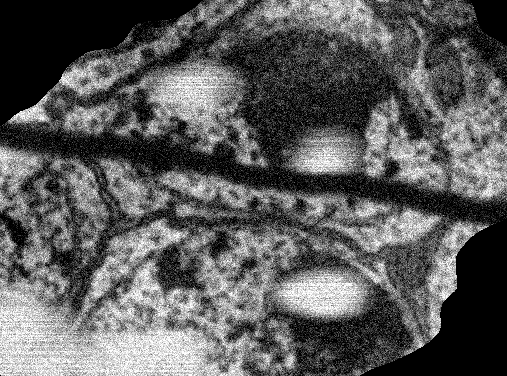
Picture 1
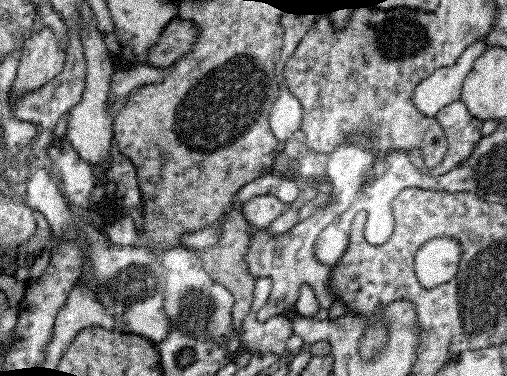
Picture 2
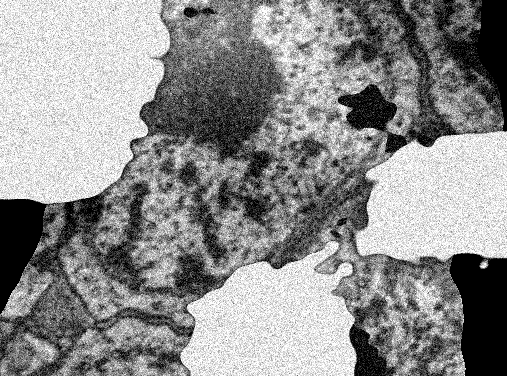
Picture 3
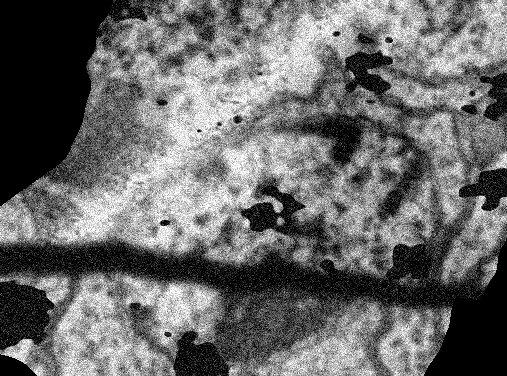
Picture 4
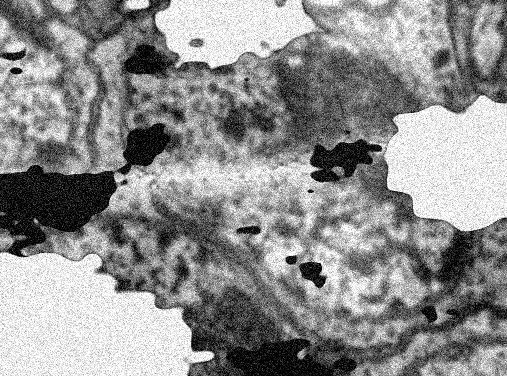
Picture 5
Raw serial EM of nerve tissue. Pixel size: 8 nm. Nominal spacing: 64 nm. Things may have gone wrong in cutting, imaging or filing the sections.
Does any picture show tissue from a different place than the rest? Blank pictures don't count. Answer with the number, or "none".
2

